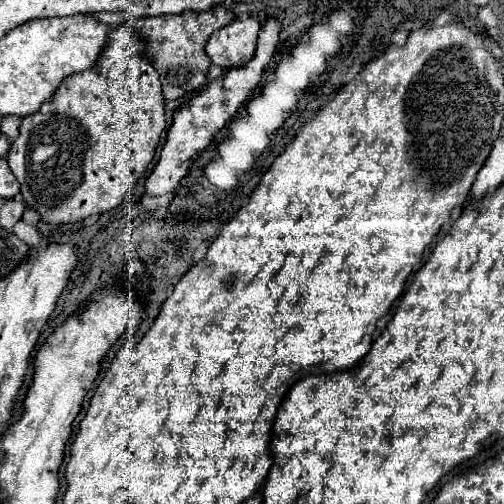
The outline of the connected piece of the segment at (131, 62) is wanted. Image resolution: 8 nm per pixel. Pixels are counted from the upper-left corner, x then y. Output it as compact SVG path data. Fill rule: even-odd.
M129 23L115 25L91 71L73 73L55 91L51 101L39 111L23 117L19 137L11 143L7 161L21 183L21 195L29 207L35 207L47 223L73 223L89 215L115 209L129 189L141 179L155 157L161 133L165 129L165 101L161 95L159 73L143 57L143 41Z

